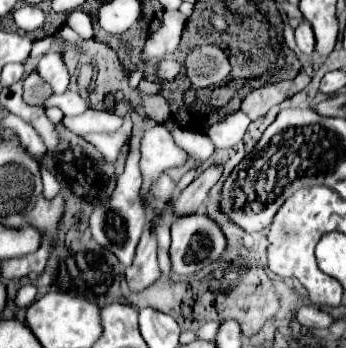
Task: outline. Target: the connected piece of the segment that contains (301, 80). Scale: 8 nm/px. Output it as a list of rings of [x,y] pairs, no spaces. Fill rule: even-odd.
[[[300,72],[296,78],[292,80],[282,80],[282,82],[274,82],[274,84],[266,84],[258,90],[252,90],[240,104],[240,110],[244,110],[250,120],[258,120],[260,116],[264,116],[272,106],[280,104],[282,100],[290,98],[292,94],[300,92],[304,86],[308,86],[310,76],[306,72]]]

